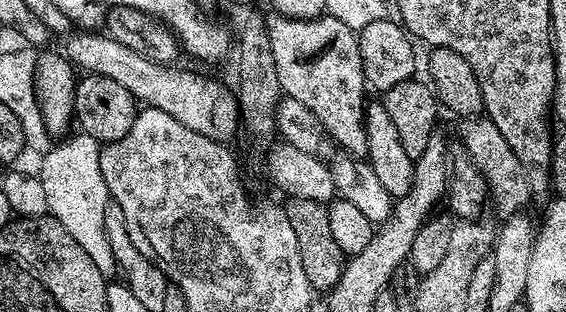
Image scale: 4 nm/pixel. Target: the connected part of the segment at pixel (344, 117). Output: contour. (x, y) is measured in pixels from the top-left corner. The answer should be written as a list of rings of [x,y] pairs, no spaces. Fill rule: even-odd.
[[[273,16],[268,19],[268,28],[271,52],[274,53],[282,91],[309,108],[318,118],[328,137],[345,149],[342,151],[353,156],[367,155],[367,87],[357,43],[358,31],[347,28],[343,20],[335,20],[328,16]]]

